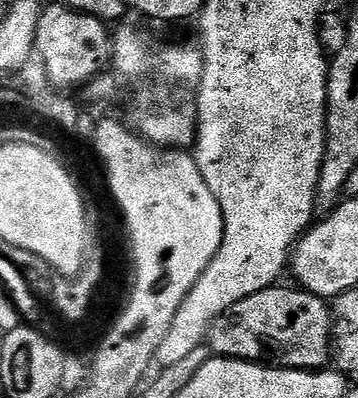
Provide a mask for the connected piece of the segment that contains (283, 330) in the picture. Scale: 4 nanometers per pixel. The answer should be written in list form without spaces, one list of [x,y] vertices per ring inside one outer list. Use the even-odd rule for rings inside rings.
[[[274,286],[267,290],[259,290],[259,294],[251,294],[251,298],[243,298],[243,302],[235,302],[229,310],[222,314],[209,328],[207,344],[218,357],[234,360],[260,362],[266,366],[279,368],[304,368],[321,370],[331,360],[331,308],[321,297],[302,290],[300,287],[281,288]]]

